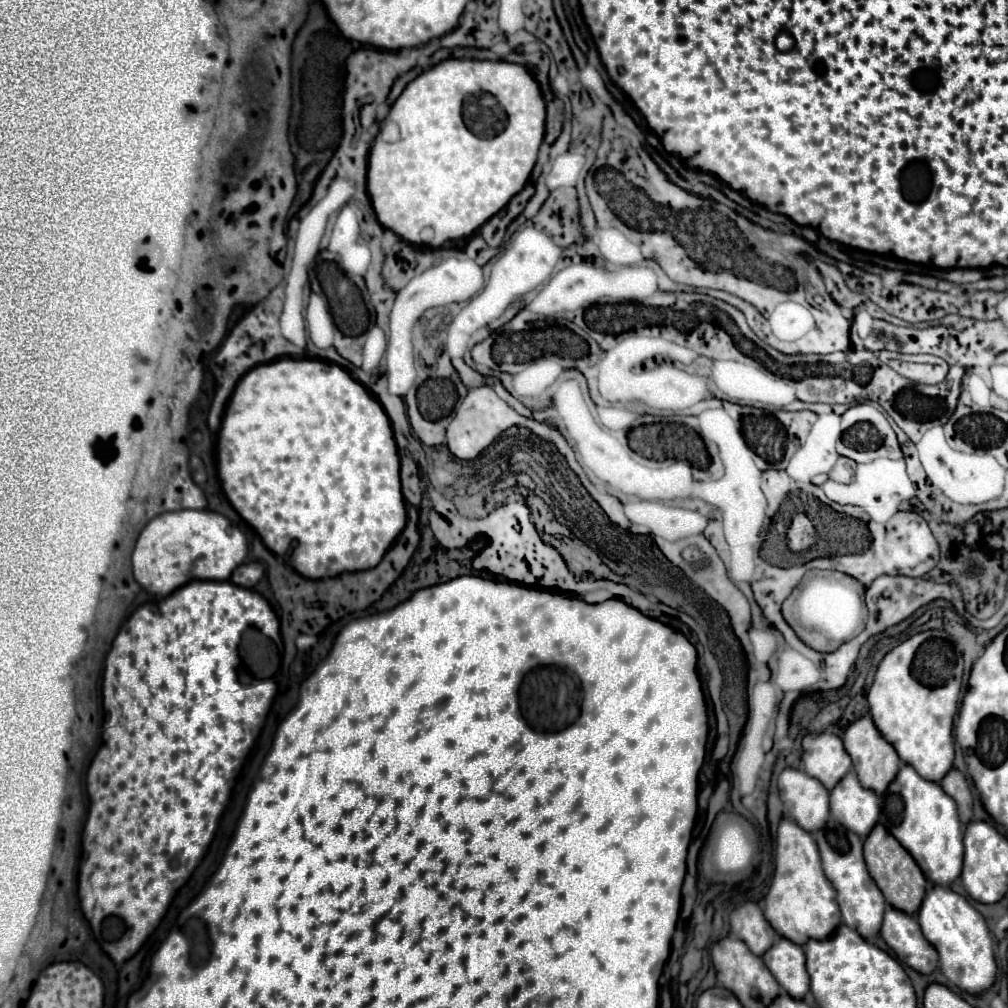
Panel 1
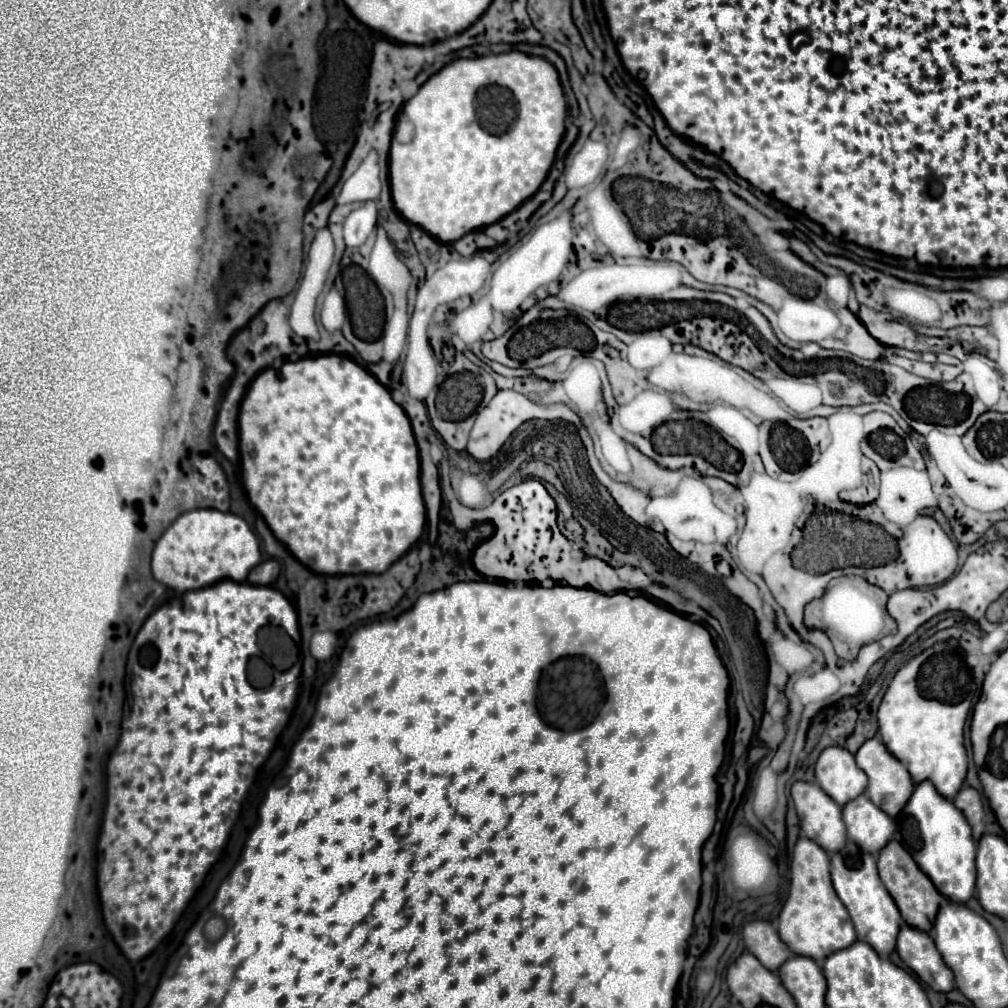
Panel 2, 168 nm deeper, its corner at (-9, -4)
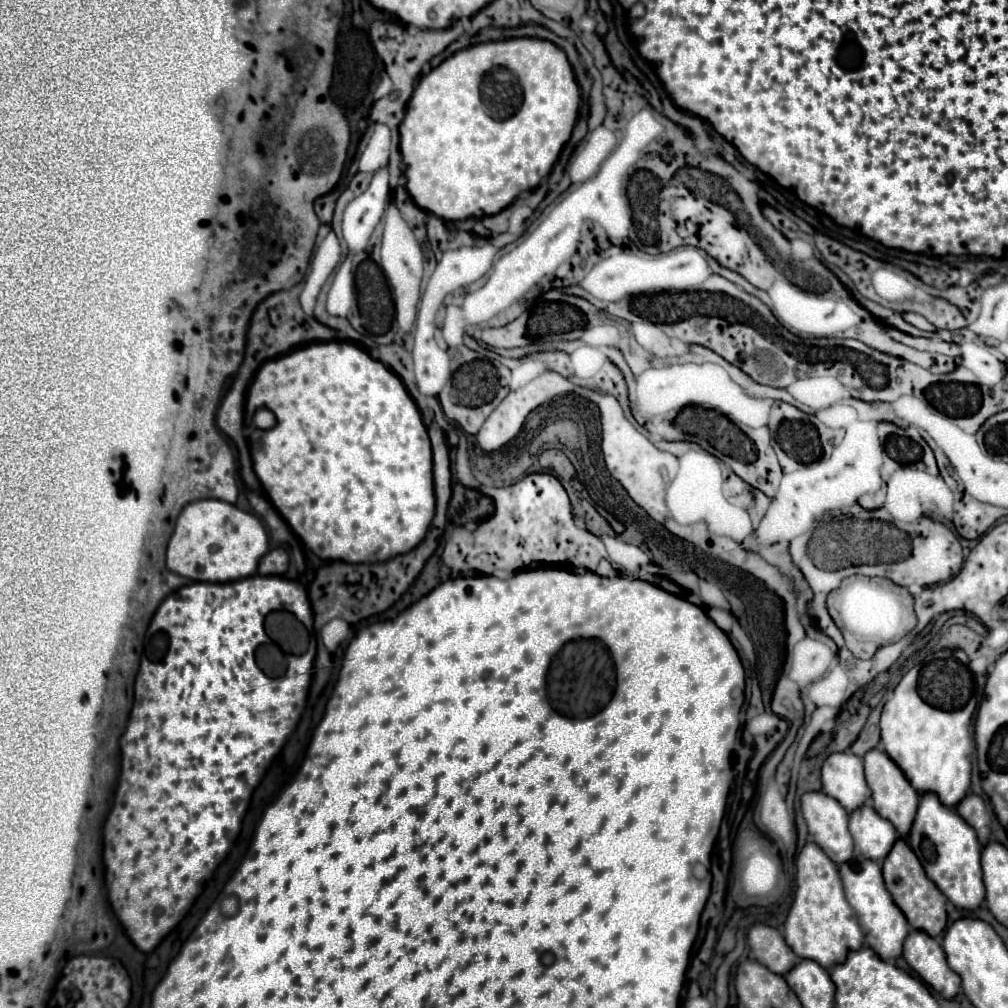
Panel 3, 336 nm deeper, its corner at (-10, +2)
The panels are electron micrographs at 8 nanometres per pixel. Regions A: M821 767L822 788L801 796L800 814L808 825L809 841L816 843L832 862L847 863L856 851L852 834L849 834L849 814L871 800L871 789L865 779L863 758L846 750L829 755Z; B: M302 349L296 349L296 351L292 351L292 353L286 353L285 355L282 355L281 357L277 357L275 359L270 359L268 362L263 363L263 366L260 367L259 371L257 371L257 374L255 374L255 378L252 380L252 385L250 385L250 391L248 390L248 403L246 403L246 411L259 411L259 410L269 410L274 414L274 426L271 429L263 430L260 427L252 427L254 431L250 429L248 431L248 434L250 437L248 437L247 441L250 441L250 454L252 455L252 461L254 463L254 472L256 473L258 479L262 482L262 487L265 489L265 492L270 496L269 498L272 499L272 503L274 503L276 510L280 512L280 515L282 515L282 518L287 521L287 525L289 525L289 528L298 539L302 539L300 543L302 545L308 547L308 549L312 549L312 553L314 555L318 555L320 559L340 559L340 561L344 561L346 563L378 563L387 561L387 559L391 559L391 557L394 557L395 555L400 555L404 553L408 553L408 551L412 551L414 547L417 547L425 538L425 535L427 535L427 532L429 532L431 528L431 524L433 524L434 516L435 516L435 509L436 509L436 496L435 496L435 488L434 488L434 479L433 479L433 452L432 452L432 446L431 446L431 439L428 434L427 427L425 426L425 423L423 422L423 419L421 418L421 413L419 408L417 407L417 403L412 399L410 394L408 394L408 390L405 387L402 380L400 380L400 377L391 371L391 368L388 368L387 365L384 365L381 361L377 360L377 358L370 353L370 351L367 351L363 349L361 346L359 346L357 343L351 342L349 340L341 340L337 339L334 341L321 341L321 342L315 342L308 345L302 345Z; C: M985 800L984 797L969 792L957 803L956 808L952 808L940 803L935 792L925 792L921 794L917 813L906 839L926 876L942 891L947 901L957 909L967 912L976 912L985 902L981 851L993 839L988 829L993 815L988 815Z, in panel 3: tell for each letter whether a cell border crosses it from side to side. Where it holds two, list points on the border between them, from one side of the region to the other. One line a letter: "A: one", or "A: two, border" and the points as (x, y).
A: two, border (821, 790), (832, 796), (849, 813)
B: one
C: two, border (955, 808), (956, 813), (975, 832), (977, 840), (982, 846)

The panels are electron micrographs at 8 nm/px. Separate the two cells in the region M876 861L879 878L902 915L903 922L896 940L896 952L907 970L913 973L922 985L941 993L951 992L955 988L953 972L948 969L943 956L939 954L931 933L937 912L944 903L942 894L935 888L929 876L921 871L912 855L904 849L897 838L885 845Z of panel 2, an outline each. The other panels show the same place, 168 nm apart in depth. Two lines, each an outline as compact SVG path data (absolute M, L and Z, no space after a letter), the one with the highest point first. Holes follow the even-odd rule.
M899 839L889 841L876 858L878 875L897 904L902 920L915 929L932 931L937 912L944 903L942 894L935 888L929 876L921 871L912 855L904 849Z
M902 922L896 940L896 952L922 985L941 993L955 988L954 975L934 943L933 933Z

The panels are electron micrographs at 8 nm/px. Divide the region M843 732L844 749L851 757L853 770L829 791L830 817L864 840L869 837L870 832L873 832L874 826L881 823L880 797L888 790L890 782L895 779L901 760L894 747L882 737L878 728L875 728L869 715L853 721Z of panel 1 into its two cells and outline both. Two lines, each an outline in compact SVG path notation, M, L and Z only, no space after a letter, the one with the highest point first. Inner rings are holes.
M869 715L853 721L843 732L844 749L851 757L853 764L852 772L860 780L861 787L874 791L880 797L883 796L900 768L901 760L898 758L898 753L878 732L878 728L875 728Z
M854 772L847 773L829 793L831 819L855 836L864 840L881 823L880 796L861 787Z

